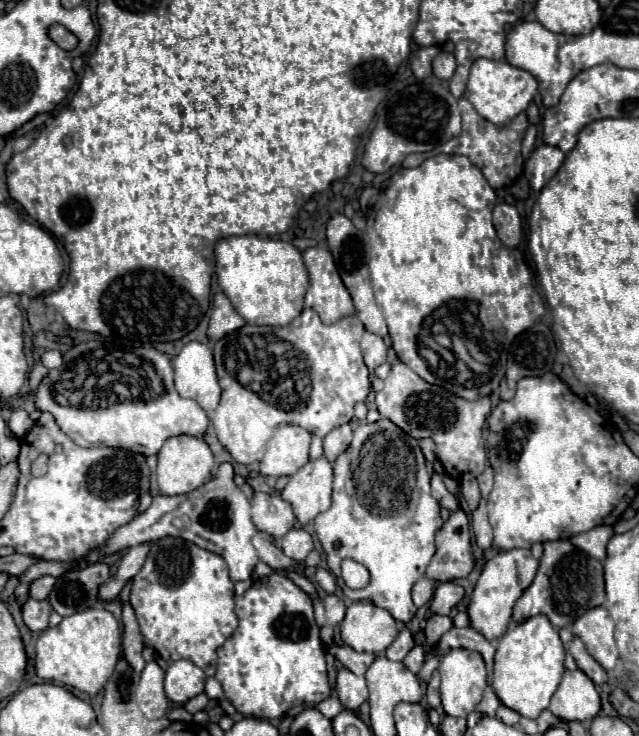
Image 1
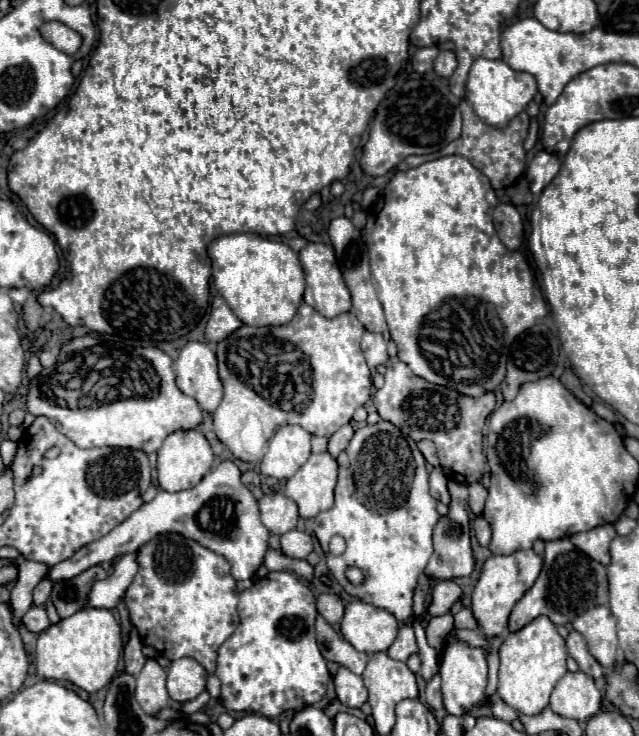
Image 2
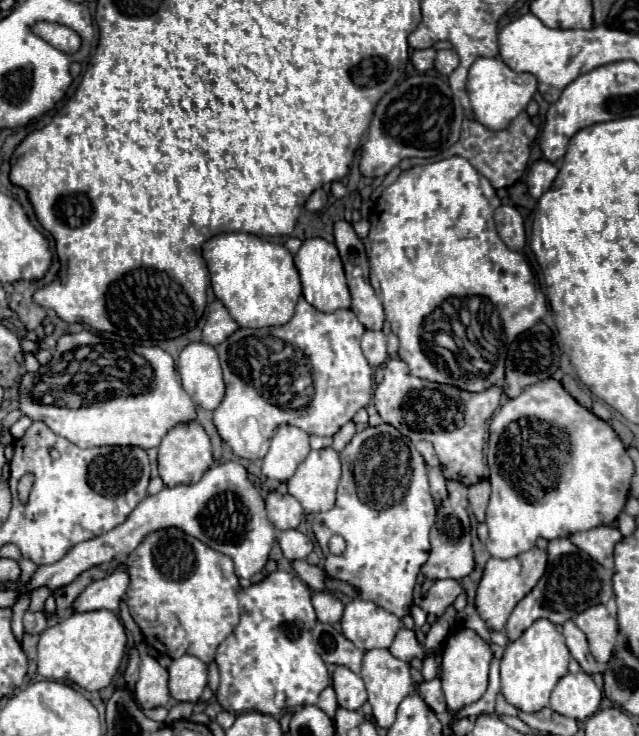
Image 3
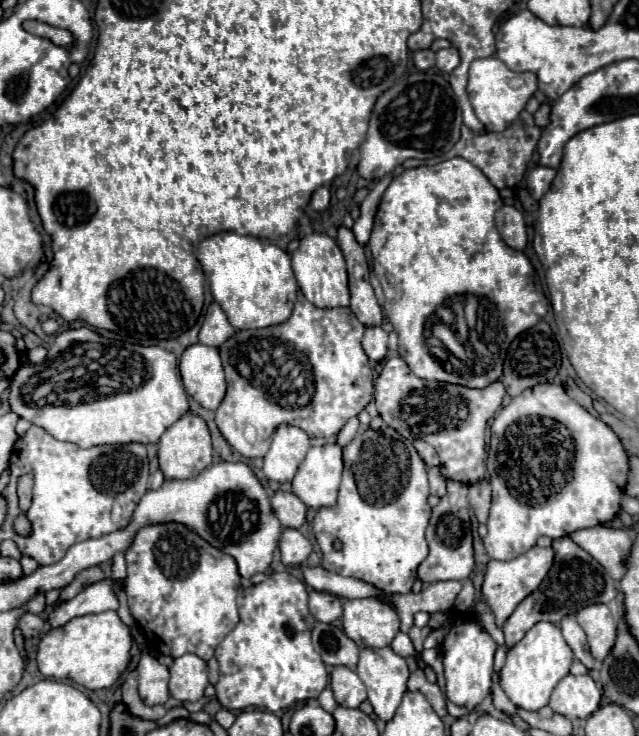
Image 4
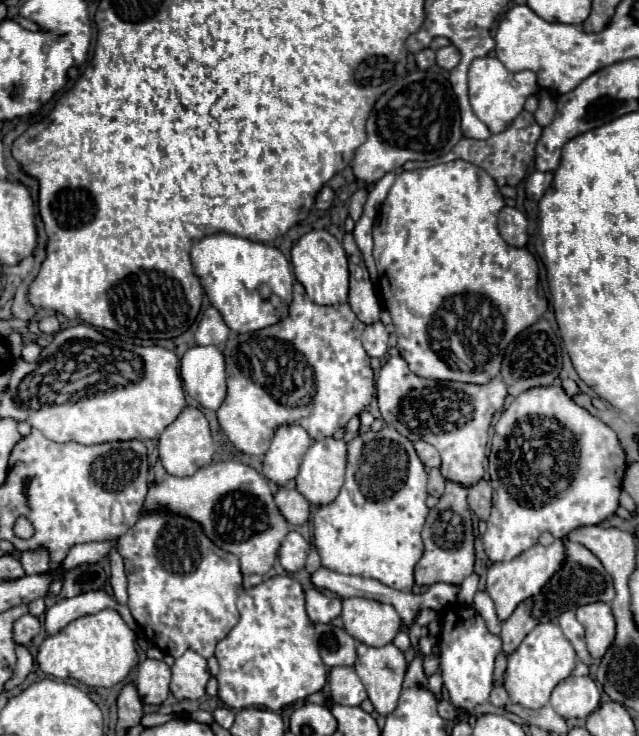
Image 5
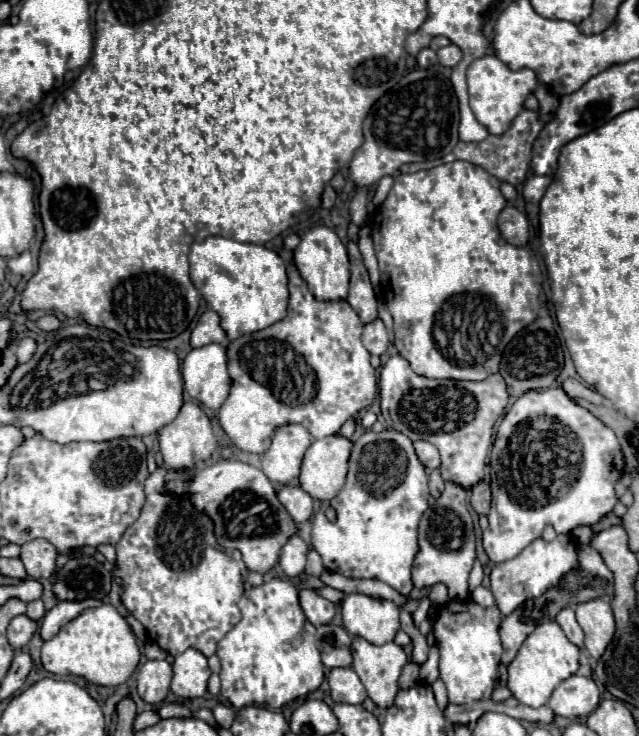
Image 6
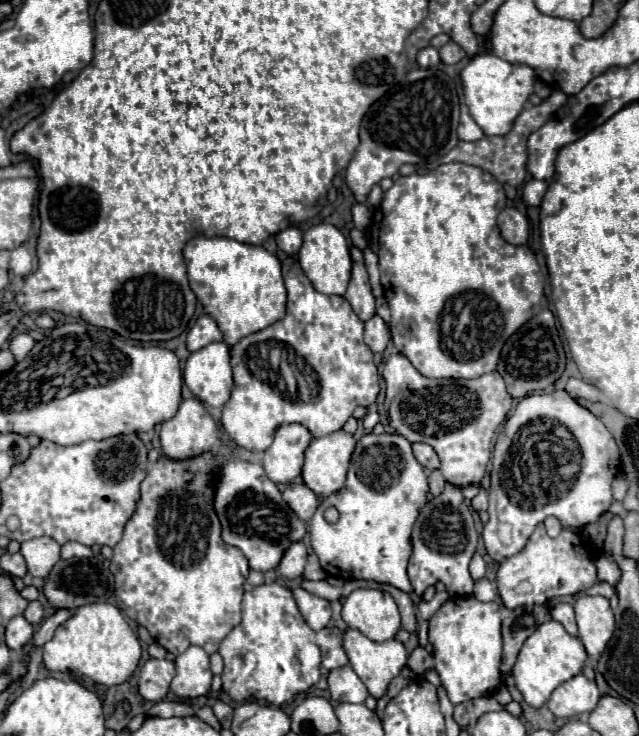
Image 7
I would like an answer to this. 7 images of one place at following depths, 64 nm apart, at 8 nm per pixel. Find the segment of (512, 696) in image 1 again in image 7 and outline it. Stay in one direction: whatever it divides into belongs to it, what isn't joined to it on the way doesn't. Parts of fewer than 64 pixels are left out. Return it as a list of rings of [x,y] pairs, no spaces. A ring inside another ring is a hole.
[[[550,620],[540,624],[540,628],[536,628],[534,634],[524,642],[518,654],[518,660],[512,668],[512,680],[514,680],[514,686],[520,690],[524,702],[532,708],[540,708],[548,702],[556,686],[580,674],[584,660],[586,660],[584,644],[578,638],[570,636],[562,628],[562,624],[556,624],[556,620]]]

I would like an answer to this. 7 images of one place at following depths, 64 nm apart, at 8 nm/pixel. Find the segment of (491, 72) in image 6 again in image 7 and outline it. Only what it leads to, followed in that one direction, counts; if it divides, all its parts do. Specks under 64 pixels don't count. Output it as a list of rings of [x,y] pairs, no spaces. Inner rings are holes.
[[[478,54],[468,62],[468,66],[460,72],[464,84],[464,96],[468,110],[476,124],[484,130],[486,136],[502,136],[510,132],[512,122],[522,112],[528,102],[528,96],[534,92],[534,70],[524,64],[510,64],[494,54]]]

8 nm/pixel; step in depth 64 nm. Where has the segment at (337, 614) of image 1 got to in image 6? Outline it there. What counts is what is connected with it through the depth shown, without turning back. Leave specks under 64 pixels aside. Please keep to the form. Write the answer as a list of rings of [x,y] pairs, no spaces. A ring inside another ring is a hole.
[[[300,590],[300,604],[302,604],[302,610],[304,610],[306,618],[314,626],[328,624],[338,610],[336,602],[330,602],[326,598],[322,598],[316,590]]]

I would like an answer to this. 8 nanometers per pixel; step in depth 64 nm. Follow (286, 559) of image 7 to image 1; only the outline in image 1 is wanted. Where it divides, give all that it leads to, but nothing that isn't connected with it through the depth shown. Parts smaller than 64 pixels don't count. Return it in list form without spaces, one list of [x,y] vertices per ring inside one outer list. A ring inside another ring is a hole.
[[[294,528],[282,538],[282,552],[296,562],[304,562],[310,550],[312,550],[312,536],[302,528]]]

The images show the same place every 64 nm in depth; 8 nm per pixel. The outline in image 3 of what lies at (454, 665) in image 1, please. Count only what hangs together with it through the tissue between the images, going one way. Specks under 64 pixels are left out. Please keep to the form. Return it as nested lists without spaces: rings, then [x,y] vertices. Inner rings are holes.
[[[458,628],[454,634],[450,634],[442,656],[442,692],[446,696],[448,710],[458,712],[462,706],[478,702],[482,698],[488,686],[490,658],[492,650],[476,632],[468,628]]]

